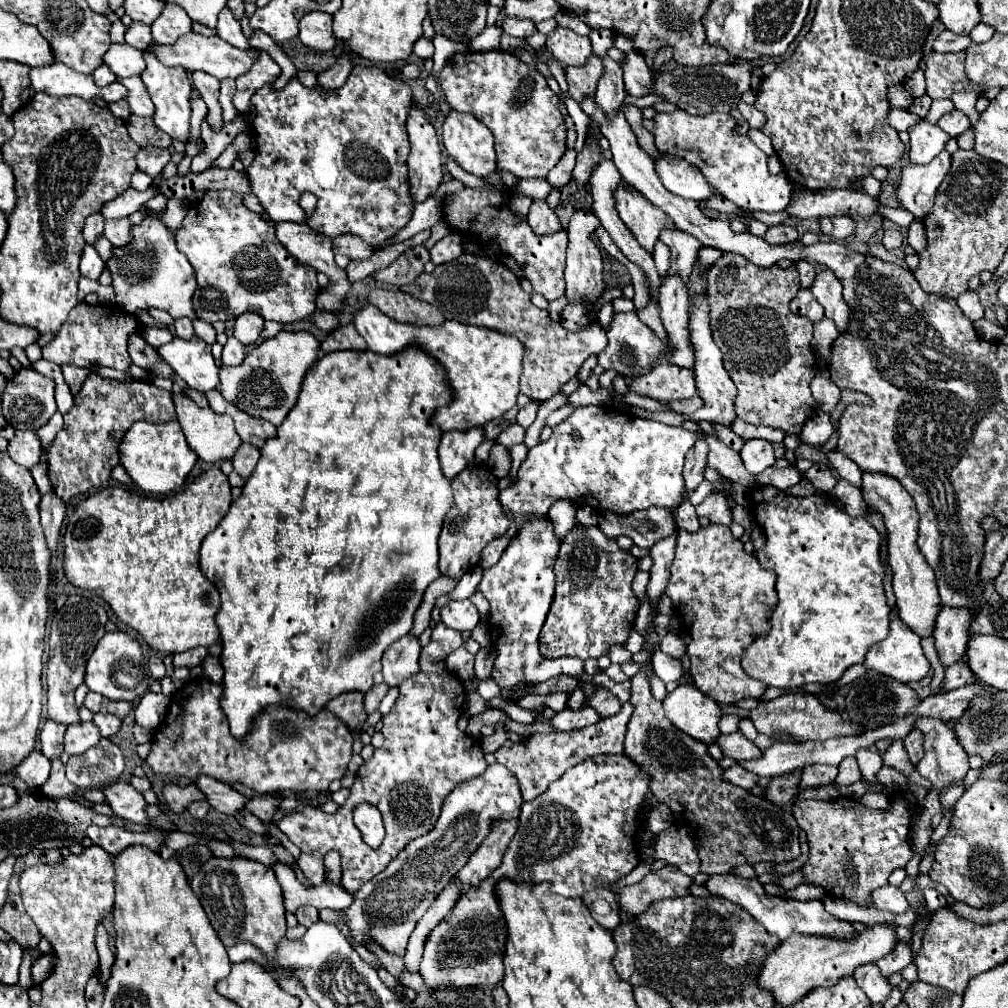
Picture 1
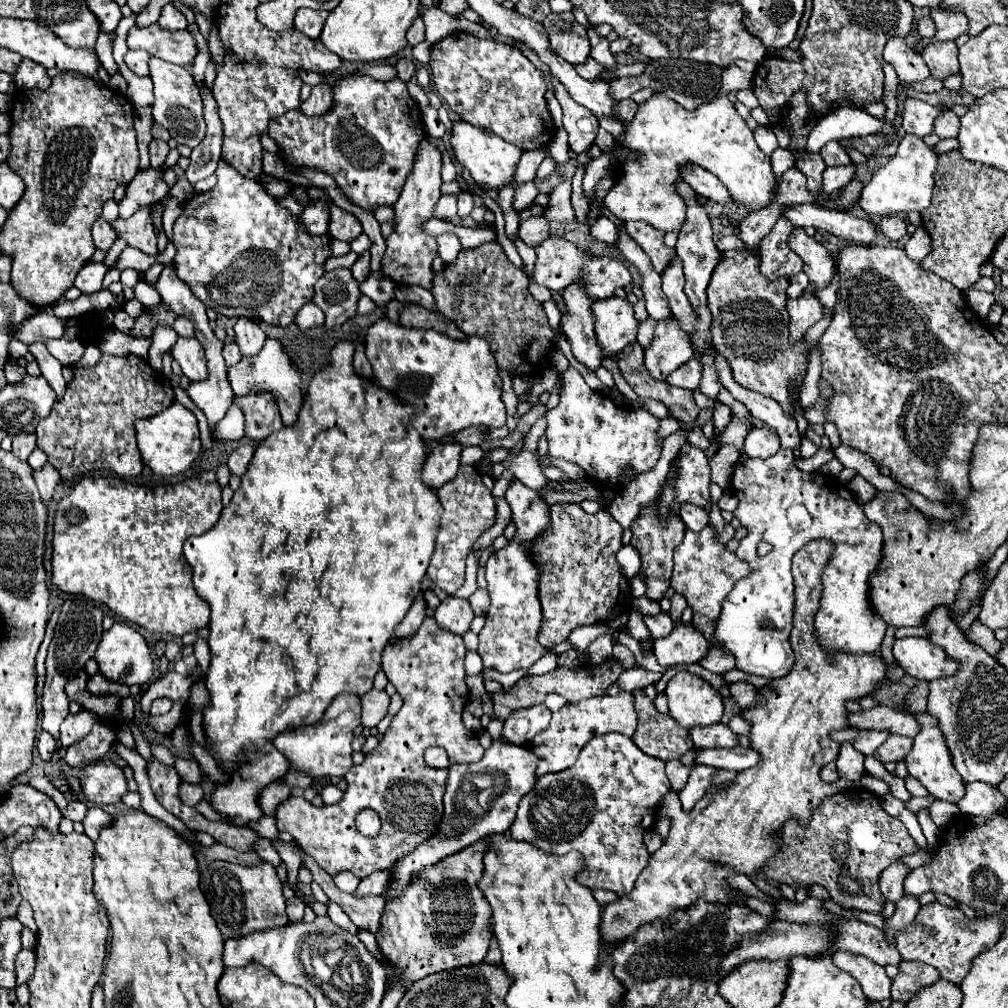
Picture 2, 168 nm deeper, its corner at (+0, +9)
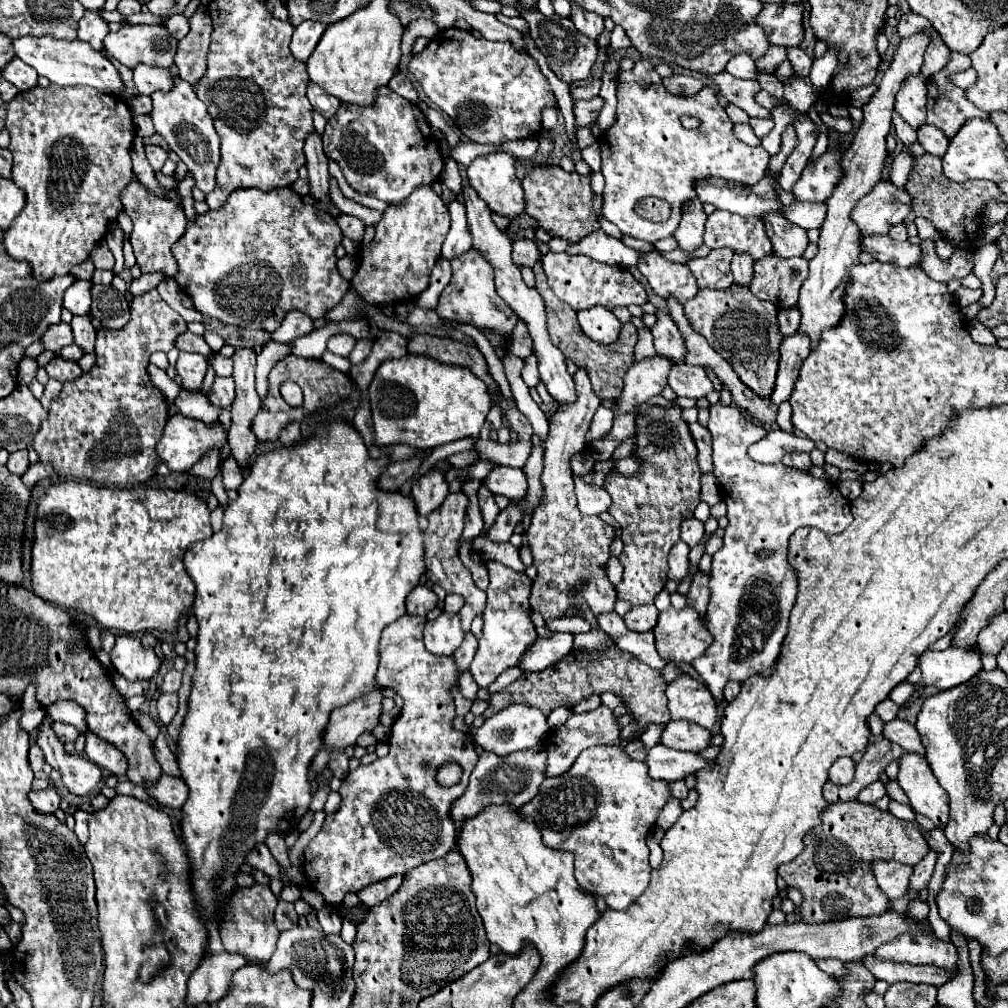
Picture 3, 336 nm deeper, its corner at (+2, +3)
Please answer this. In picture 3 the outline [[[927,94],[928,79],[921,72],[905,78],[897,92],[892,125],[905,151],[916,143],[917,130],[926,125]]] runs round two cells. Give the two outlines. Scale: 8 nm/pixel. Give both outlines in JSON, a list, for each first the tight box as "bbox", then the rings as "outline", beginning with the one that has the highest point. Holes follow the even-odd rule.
[{"bbox":[894,72,928,130],"outline":[[[921,72],[905,78],[897,92],[894,110],[915,130],[926,125],[927,94],[928,79]]]},{"bbox":[892,110,917,151],"outline":[[[893,110],[892,125],[895,128],[898,139],[902,142],[903,150],[908,151],[908,148],[917,141],[917,130],[907,124],[907,122],[901,118],[901,115],[897,113],[897,110]]]}]

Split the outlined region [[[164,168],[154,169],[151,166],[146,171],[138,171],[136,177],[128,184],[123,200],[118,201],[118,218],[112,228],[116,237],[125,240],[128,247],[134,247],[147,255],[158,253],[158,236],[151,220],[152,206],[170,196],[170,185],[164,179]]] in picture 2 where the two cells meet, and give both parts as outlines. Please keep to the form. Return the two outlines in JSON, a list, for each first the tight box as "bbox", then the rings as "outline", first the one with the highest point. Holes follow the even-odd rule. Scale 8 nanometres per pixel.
[{"bbox":[118,168,170,218],"outline":[[[164,168],[138,171],[128,184],[123,200],[118,201],[118,218],[132,217],[140,207],[153,206],[170,196],[170,185],[164,179]]]},{"bbox":[112,207,158,256],"outline":[[[140,207],[132,217],[116,218],[112,224],[116,237],[125,240],[128,247],[134,247],[151,256],[158,253],[158,236],[151,220],[152,208]]]}]

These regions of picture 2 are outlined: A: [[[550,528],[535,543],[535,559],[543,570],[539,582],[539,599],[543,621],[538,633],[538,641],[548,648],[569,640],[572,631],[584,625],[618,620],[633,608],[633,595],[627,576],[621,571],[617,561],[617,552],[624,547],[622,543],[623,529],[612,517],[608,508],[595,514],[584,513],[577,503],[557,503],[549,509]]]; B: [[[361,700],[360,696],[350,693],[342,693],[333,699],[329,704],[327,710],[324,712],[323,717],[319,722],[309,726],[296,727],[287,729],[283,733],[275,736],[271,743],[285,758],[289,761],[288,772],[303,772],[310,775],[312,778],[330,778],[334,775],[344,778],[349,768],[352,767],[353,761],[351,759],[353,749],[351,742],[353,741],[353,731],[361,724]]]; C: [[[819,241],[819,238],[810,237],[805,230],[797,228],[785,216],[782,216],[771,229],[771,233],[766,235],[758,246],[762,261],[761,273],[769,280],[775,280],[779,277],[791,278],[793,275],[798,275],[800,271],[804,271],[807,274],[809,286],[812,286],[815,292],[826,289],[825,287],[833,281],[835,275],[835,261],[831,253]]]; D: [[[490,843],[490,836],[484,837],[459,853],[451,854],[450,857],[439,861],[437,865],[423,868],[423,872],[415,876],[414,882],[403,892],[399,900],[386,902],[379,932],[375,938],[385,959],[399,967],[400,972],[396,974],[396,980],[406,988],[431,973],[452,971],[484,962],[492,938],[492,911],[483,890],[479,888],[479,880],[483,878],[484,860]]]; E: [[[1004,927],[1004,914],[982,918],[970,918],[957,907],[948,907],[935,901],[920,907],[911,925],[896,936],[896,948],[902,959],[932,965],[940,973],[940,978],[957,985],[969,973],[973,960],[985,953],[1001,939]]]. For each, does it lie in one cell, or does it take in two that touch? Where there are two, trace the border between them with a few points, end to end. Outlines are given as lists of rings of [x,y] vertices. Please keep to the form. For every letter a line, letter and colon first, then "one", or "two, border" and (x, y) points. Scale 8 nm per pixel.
A: one
B: one
C: two, border (798, 229), (790, 235), (789, 246), (801, 257), (804, 270)
D: one
E: one

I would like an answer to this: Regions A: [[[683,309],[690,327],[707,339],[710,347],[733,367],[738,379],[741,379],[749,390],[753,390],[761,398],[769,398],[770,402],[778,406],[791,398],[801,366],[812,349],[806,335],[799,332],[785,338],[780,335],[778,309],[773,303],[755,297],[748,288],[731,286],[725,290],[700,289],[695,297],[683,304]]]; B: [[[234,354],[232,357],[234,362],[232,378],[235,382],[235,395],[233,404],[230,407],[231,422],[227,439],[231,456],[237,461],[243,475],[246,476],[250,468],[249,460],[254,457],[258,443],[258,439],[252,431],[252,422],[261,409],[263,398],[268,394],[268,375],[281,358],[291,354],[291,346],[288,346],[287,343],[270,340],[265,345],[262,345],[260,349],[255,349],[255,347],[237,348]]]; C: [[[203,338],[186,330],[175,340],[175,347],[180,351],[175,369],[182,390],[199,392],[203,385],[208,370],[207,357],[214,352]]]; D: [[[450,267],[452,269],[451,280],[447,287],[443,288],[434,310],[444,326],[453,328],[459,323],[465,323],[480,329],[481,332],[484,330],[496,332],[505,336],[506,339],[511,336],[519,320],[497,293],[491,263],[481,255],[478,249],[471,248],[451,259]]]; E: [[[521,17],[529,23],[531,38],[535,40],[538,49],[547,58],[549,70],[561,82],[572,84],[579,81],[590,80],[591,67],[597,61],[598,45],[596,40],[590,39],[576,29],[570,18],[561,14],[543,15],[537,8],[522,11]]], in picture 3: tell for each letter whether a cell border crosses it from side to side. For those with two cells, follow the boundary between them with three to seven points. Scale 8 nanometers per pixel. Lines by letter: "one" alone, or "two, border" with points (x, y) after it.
A: two, border (784, 338), (779, 346), (774, 387), (769, 393), (769, 397)
B: two, border (257, 349), (255, 352), (254, 380), (256, 392), (262, 399)
C: two, border (180, 352), (198, 352), (206, 358)
D: one
E: one

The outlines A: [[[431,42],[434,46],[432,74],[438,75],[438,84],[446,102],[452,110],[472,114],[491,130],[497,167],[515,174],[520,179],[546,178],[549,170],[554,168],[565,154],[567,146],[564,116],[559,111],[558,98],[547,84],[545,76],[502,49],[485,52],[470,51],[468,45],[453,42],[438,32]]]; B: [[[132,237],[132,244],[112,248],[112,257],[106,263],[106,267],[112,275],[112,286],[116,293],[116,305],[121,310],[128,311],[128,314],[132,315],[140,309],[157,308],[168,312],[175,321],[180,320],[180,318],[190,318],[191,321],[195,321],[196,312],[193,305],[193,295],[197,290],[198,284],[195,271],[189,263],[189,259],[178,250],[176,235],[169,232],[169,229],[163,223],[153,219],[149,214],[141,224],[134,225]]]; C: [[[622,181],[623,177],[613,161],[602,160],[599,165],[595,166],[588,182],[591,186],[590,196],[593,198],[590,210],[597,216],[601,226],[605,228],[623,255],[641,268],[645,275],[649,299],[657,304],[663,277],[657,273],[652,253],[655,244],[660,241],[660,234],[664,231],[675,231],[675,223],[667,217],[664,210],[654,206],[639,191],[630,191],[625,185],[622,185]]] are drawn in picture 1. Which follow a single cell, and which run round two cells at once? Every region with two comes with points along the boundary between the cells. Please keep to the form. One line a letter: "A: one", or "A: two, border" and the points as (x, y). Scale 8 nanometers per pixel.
A: two, border (469, 51), (459, 51), (452, 55), (443, 64), (438, 74)
B: one
C: two, border (621, 184), (614, 193), (617, 215), (636, 241), (651, 254)

